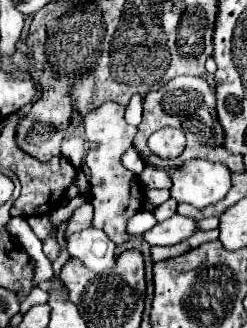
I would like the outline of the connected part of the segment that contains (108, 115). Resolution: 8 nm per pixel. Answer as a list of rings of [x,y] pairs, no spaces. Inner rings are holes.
[[[106,101],[100,107],[94,107],[84,115],[84,129],[86,129],[86,139],[98,143],[98,149],[92,151],[88,149],[86,153],[86,165],[90,169],[90,193],[92,193],[92,207],[94,207],[94,217],[92,217],[92,227],[102,229],[118,247],[124,245],[130,239],[130,233],[126,231],[126,221],[136,215],[138,211],[144,209],[142,199],[144,199],[144,189],[134,173],[128,173],[128,169],[122,167],[120,155],[124,149],[132,147],[136,127],[128,125],[124,119],[126,107],[114,101]]]

